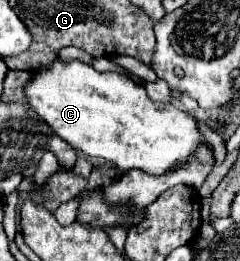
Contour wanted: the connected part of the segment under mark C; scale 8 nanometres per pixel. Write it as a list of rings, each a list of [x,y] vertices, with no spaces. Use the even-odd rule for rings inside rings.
[[[55,61],[51,69],[37,71],[25,85],[33,111],[77,151],[113,163],[121,171],[141,169],[149,175],[165,175],[189,163],[199,145],[213,151],[201,135],[199,121],[177,103],[157,103],[133,79],[119,73],[99,73],[81,61]]]

